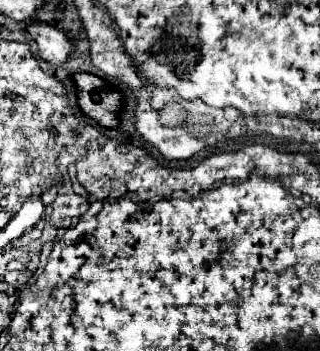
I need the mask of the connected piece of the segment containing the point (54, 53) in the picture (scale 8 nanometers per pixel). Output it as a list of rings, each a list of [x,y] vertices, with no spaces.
[[[33,20],[27,24],[25,32],[39,46],[39,56],[51,64],[61,64],[73,50],[71,40],[61,30],[57,30],[55,26],[49,26],[45,22]]]

